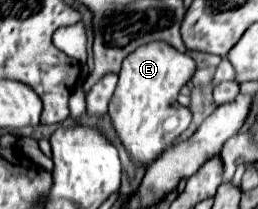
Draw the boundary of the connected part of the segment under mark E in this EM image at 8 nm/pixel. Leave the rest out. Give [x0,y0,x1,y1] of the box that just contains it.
[109,42,195,164]

